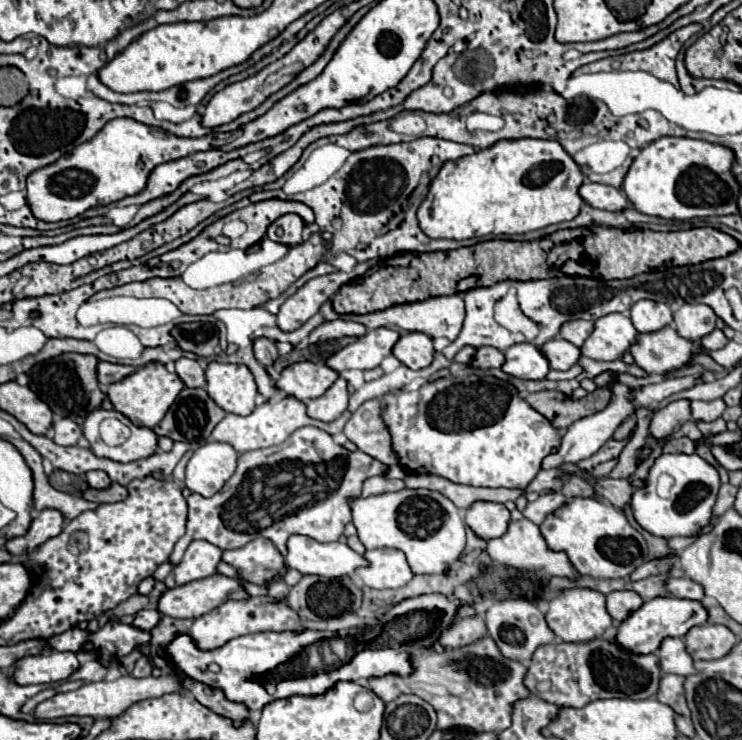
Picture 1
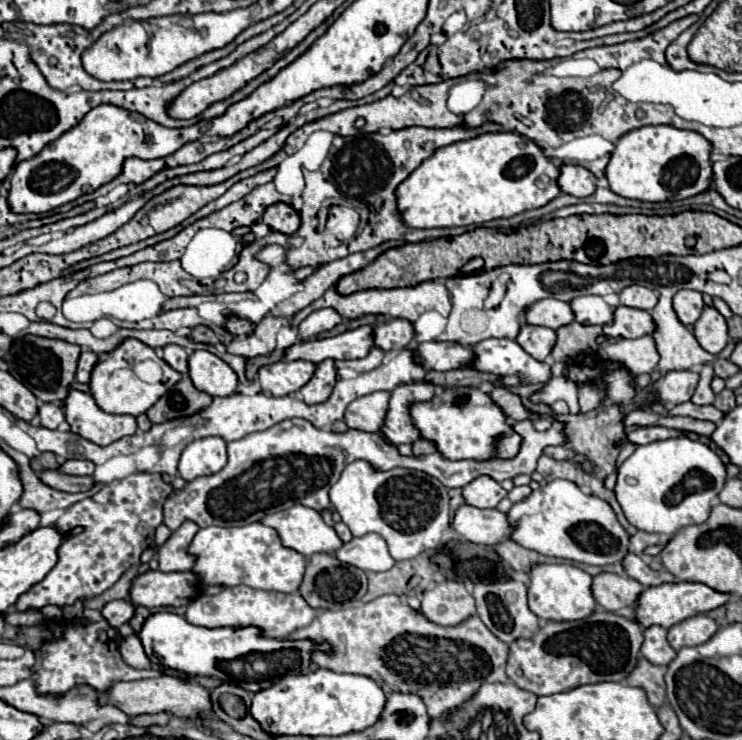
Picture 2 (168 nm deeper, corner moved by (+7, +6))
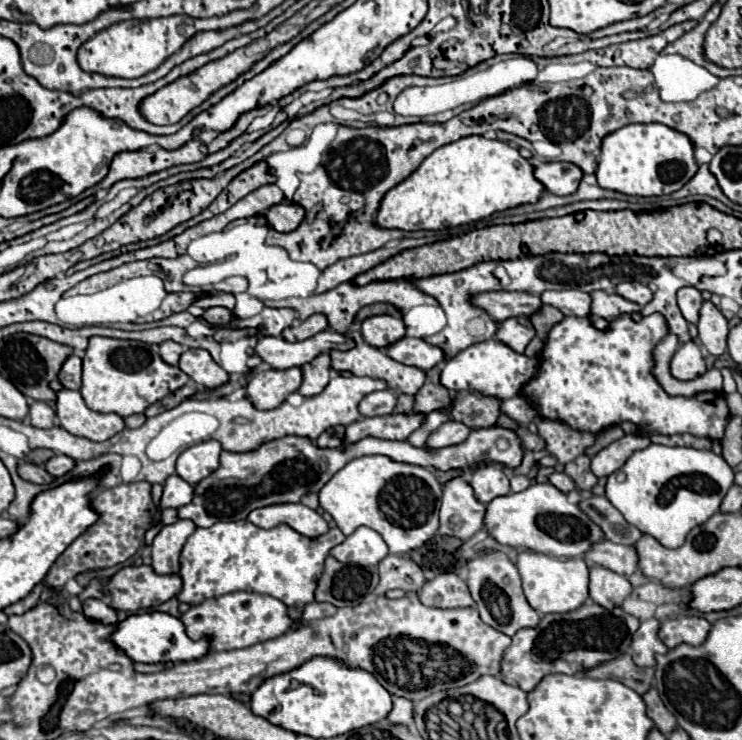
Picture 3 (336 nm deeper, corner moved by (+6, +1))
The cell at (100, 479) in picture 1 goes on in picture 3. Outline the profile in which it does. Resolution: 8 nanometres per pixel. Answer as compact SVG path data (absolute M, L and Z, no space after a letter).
M55 455L55 457L51 457L43 467L45 467L51 475L61 477L61 475L65 475L73 465L75 465L75 461L69 459L67 455Z

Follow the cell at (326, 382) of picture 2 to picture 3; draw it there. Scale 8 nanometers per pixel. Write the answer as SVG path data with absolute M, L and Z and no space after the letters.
M321 353L317 355L313 361L305 363L301 367L303 373L303 381L301 387L297 389L303 397L311 397L317 395L325 389L325 385L329 383L329 369L331 369L331 359L329 353Z

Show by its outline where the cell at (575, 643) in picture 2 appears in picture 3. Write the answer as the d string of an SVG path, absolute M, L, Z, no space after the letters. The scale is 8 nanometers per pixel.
M589 601L569 613L543 615L537 627L519 629L513 635L513 641L505 649L501 661L501 679L507 685L531 691L545 675L581 673L589 667L595 667L597 663L629 653L629 639L633 637L633 631L637 631L637 627L639 619L625 613L621 607L605 609Z

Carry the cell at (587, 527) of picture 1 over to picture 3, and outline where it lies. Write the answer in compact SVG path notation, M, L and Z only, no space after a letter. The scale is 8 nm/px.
M533 483L525 491L501 495L489 501L485 529L501 545L531 549L553 557L581 557L593 543L603 539L603 531L551 483Z

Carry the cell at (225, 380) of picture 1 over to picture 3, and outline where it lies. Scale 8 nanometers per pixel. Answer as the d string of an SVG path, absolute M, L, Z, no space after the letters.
M187 349L179 359L179 369L187 373L199 387L207 389L215 389L229 381L225 369L217 365L205 349Z

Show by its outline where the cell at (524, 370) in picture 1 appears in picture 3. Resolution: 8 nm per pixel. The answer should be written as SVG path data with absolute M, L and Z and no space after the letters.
M489 339L485 343L475 343L473 347L467 347L459 351L453 359L449 359L439 375L439 381L449 393L471 391L495 399L509 399L519 395L521 387L535 373L537 373L537 359L515 353L511 347L505 347L505 343Z

